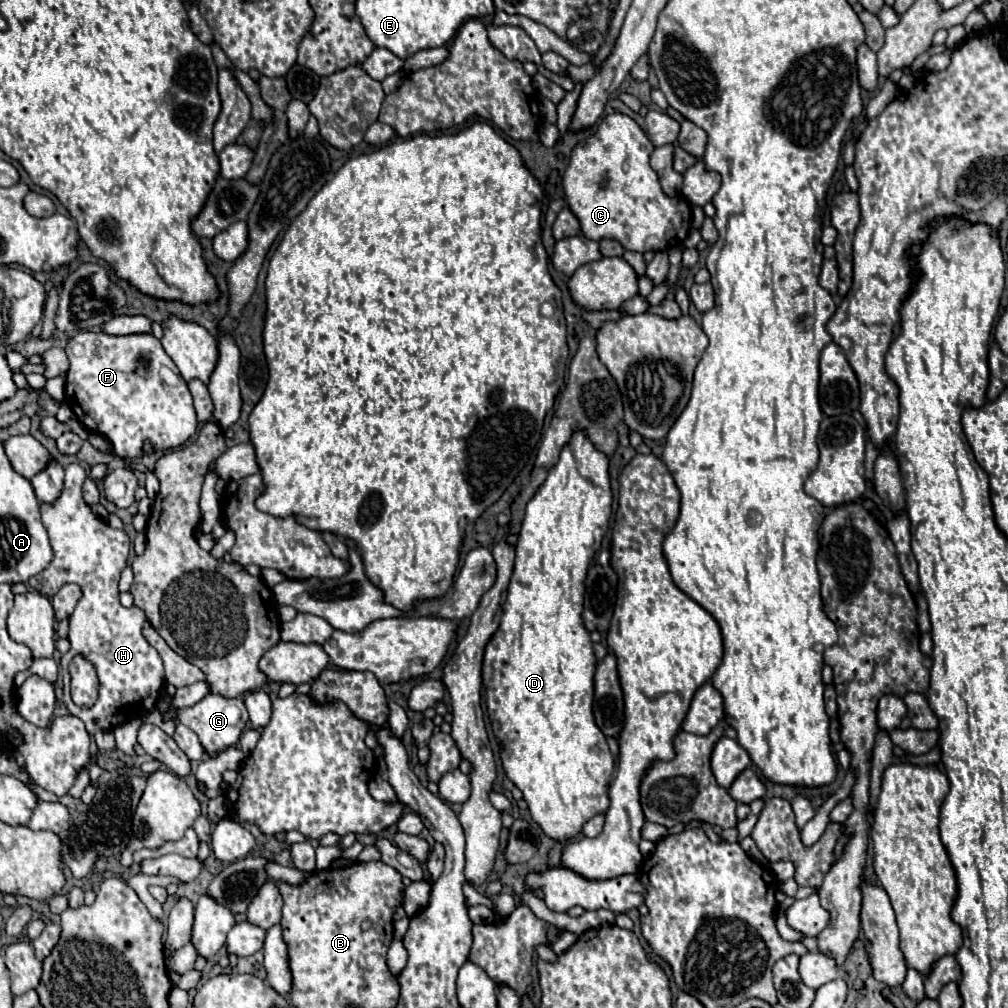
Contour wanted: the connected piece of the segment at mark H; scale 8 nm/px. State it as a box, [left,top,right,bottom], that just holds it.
[30,389,166,736]

